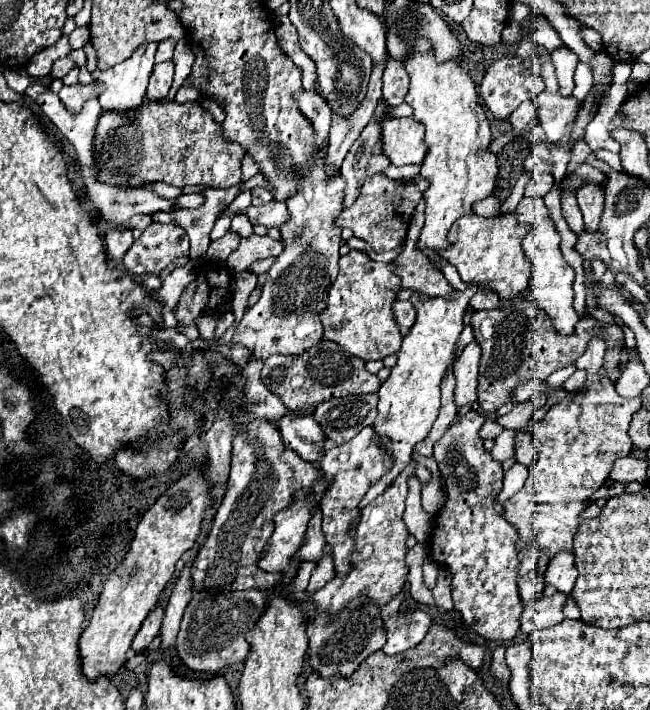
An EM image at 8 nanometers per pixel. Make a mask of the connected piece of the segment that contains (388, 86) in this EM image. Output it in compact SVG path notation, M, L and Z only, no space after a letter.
M389 61L387 69L383 73L382 83L382 98L393 107L401 105L403 97L407 93L407 83L409 83L403 63Z

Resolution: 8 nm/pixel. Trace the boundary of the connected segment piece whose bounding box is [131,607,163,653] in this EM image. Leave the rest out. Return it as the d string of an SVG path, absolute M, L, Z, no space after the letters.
M161 607L153 609L153 611L147 615L145 623L141 625L141 629L139 629L139 633L135 635L133 645L131 645L131 649L133 649L135 653L143 653L143 651L149 649L149 645L153 643L153 639L159 635L161 621L163 621L163 609L161 609Z

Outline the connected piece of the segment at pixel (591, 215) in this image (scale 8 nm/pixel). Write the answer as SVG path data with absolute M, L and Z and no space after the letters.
M595 183L581 185L579 191L577 191L577 201L579 201L579 207L583 211L585 227L597 229L597 223L599 223L599 217L601 217L601 211L603 211L603 203L605 203L603 189Z

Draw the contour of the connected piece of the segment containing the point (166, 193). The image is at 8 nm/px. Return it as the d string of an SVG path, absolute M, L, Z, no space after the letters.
M155 183L155 185L147 185L145 189L155 191L157 195L161 195L161 197L165 197L165 199L177 199L177 197L181 197L181 195L183 195L183 189L171 187L171 185L167 185L167 183Z

